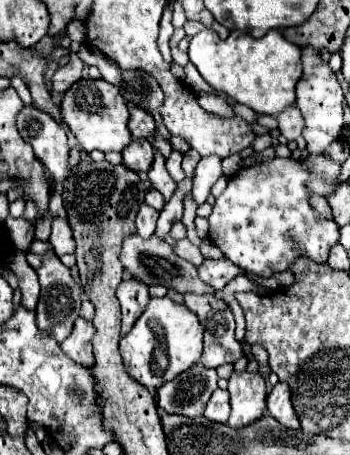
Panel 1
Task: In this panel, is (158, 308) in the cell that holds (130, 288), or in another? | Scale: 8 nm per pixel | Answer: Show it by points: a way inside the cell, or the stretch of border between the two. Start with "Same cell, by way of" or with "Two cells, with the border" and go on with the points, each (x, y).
Two cells, with the border (122, 336), (127, 335), (131, 331), (135, 321), (139, 319), (152, 298)

